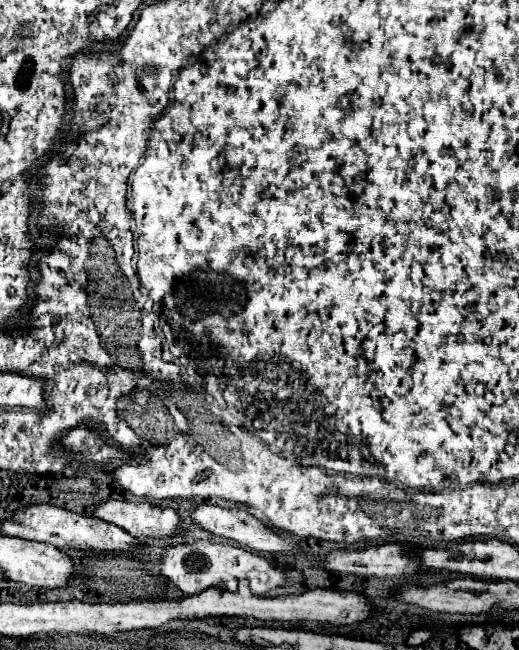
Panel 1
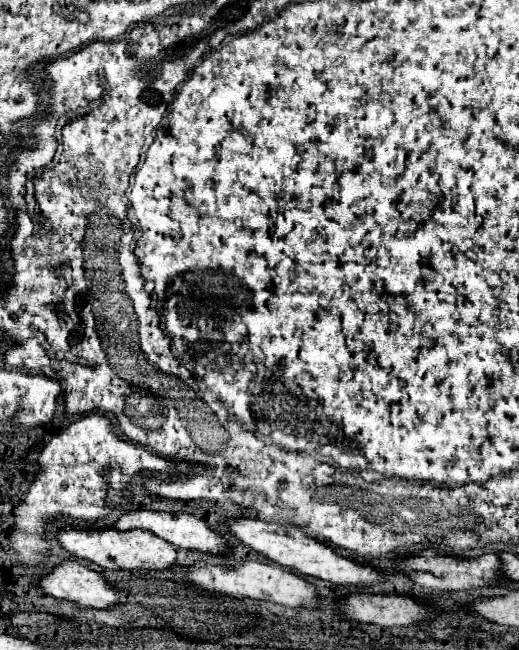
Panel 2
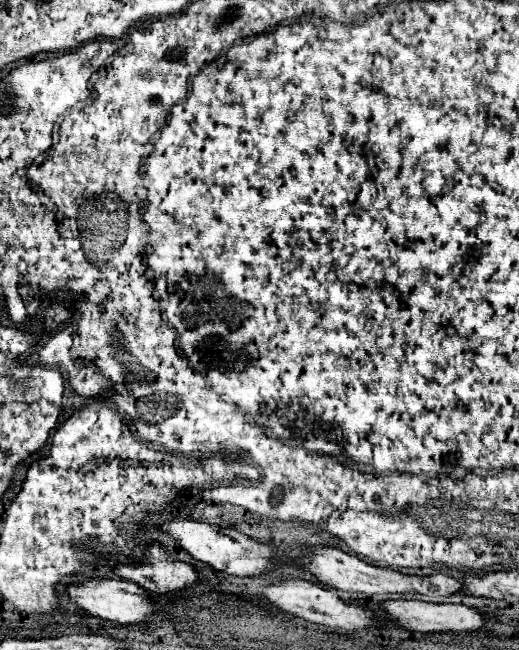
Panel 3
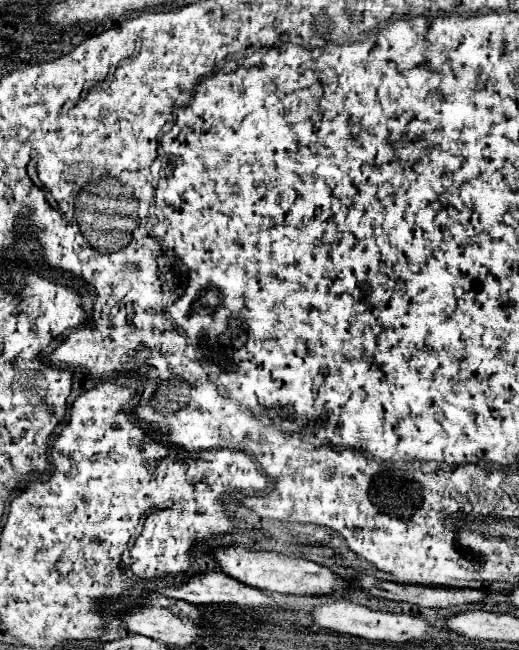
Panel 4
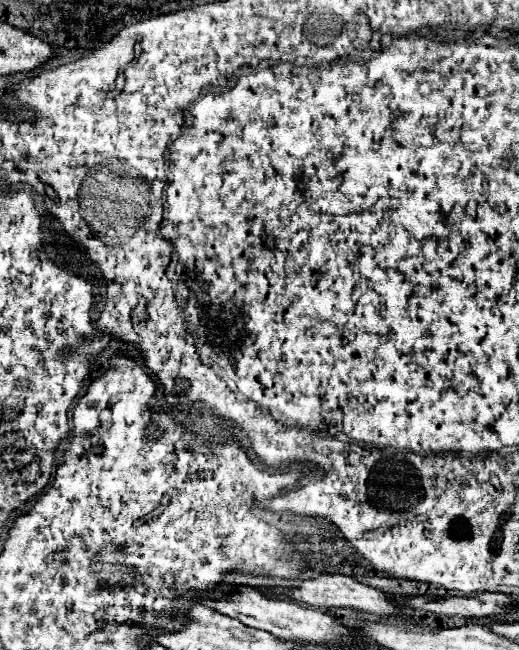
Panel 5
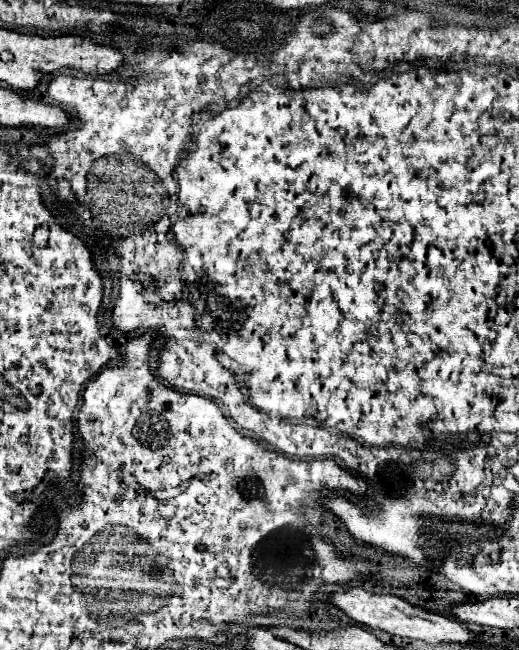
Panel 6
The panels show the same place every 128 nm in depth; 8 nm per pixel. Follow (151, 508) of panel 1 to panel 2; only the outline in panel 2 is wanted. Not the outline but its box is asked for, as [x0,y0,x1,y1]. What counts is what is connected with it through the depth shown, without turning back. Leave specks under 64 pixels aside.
[114,510,228,554]

